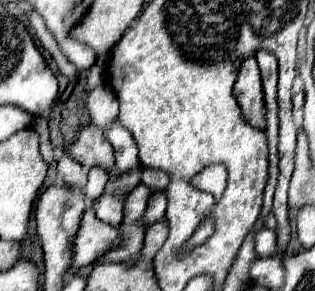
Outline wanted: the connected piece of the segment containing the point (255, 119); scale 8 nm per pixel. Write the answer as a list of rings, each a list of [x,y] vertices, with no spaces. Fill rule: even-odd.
[[[253,56],[243,62],[239,70],[239,78],[233,86],[233,94],[243,110],[245,120],[255,128],[265,130],[265,100],[261,90],[259,66]]]

